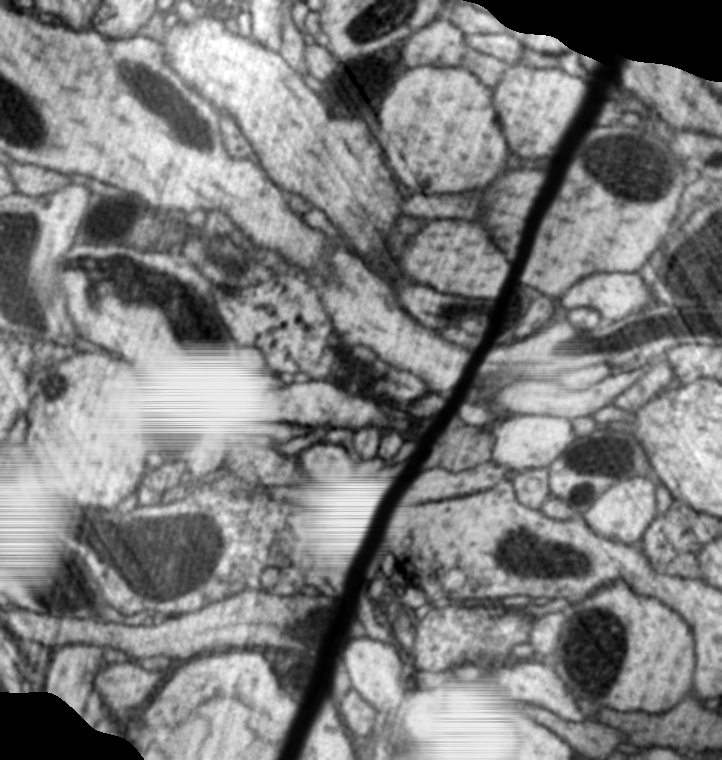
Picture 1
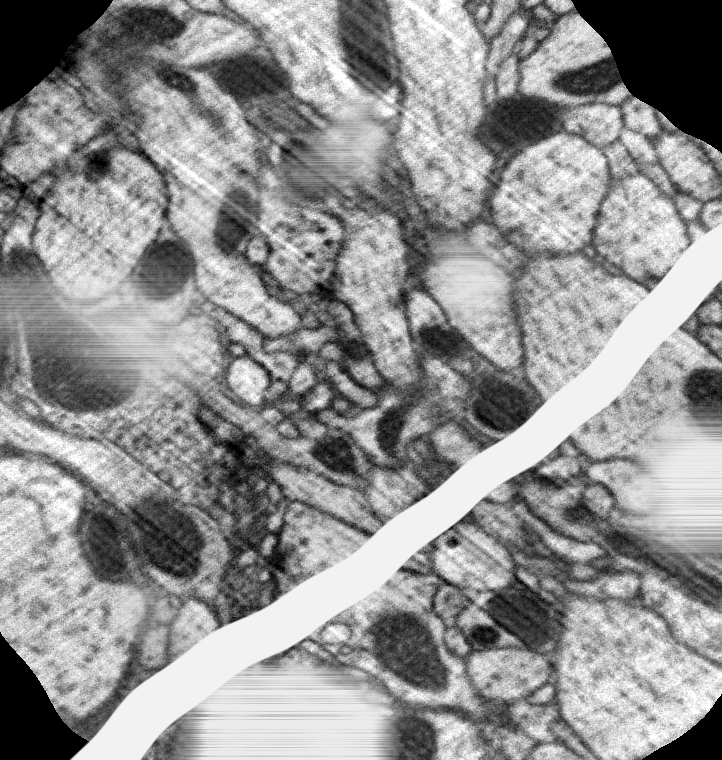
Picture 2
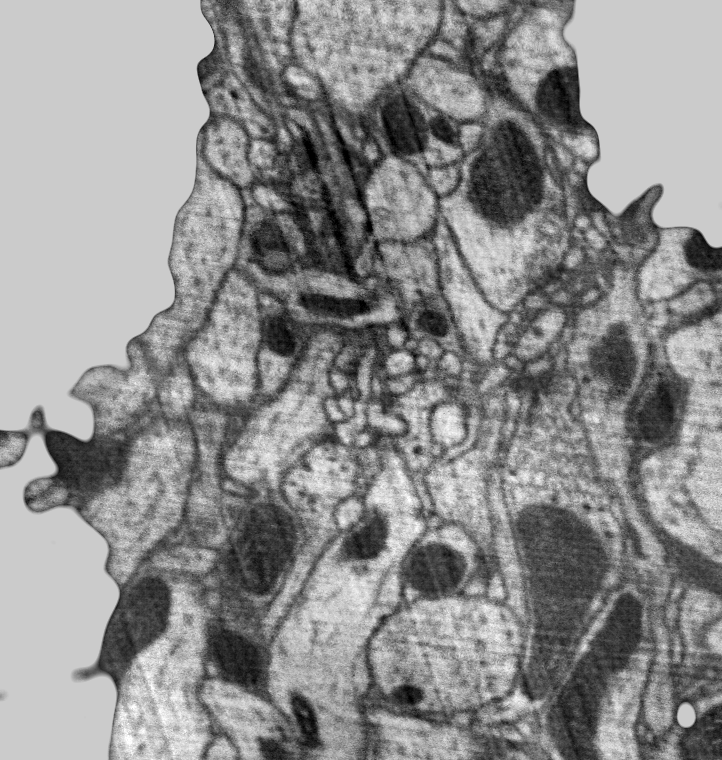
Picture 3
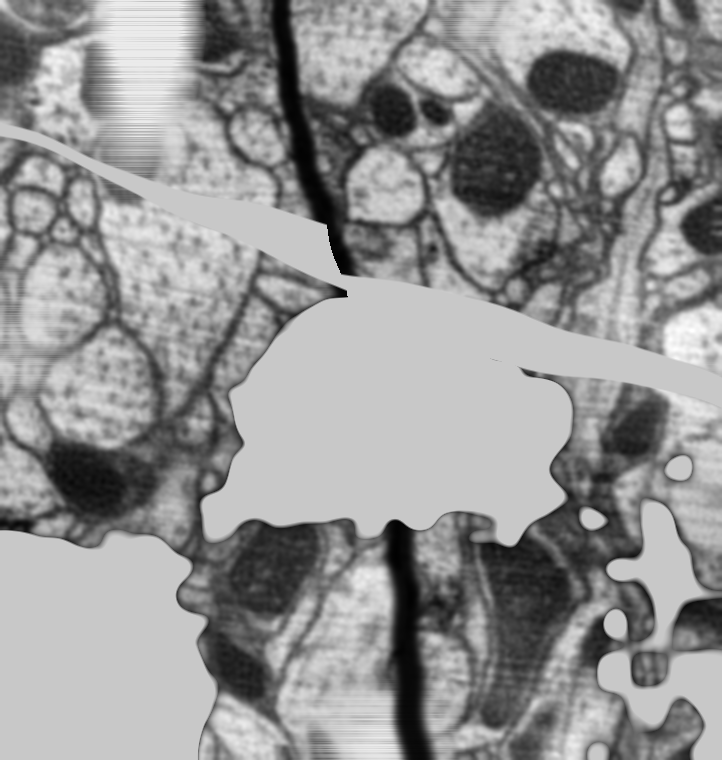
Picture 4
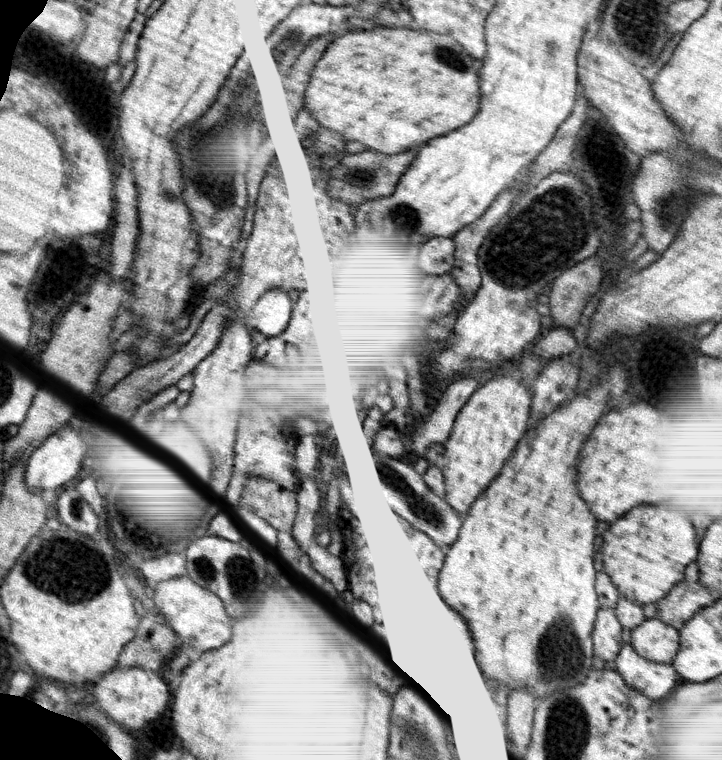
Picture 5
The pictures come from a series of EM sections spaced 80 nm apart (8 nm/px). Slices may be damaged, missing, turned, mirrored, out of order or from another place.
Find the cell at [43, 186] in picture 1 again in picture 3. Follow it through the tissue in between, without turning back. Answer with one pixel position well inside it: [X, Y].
[222, 759]

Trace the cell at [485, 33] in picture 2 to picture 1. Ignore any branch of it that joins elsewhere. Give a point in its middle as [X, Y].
[266, 29]

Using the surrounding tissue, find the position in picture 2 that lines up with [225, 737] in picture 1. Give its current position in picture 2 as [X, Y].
[6, 535]

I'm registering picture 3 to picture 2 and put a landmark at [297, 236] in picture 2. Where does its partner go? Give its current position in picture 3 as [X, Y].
[314, 496]

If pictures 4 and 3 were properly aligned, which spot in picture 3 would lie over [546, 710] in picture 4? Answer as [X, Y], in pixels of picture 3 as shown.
[581, 682]

